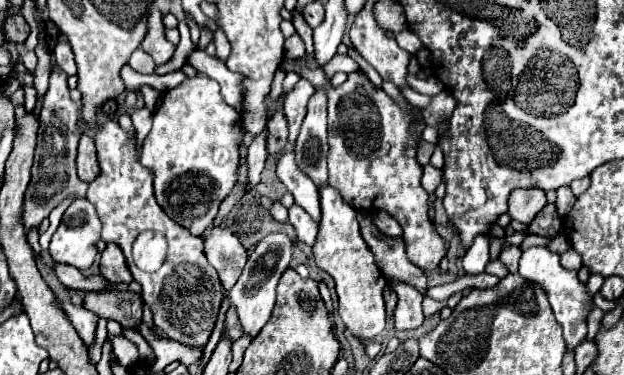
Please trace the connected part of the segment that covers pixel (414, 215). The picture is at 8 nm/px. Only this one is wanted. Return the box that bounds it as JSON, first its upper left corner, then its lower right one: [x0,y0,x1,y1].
[328,70,444,270]

